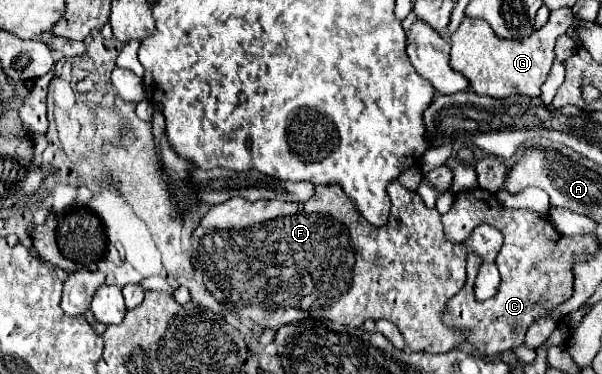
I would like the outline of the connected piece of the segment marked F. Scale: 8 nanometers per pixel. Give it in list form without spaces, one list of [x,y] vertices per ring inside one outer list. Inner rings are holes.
[[[392,181],[387,193],[391,210],[390,219],[384,227],[374,227],[370,223],[364,227],[354,203],[338,185],[318,185],[316,197],[306,203],[248,203],[242,197],[230,199],[210,207],[202,217],[200,227],[192,235],[192,263],[204,275],[204,281],[216,281],[218,291],[228,295],[228,301],[220,303],[230,305],[232,311],[238,311],[242,319],[250,321],[256,337],[260,337],[264,329],[276,331],[304,319],[328,319],[352,327],[360,327],[366,319],[388,319],[400,329],[412,351],[446,353],[468,339],[468,333],[462,333],[452,325],[444,325],[442,321],[446,303],[464,287],[466,256],[476,253],[483,259],[475,280],[475,295],[479,301],[485,301],[497,293],[500,284],[495,258],[503,245],[503,235],[496,228],[484,224],[475,228],[466,242],[452,243],[444,235],[440,213],[436,209],[428,209],[416,191]]]

